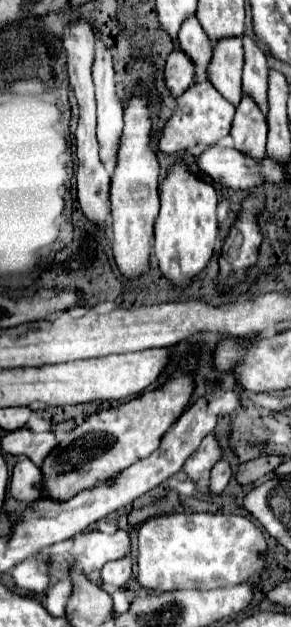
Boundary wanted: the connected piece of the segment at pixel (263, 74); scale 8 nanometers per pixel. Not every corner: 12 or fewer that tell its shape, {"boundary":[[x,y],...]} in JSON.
{"boundary":[[243,37],[243,89],[269,113],[269,67],[261,47]]}

